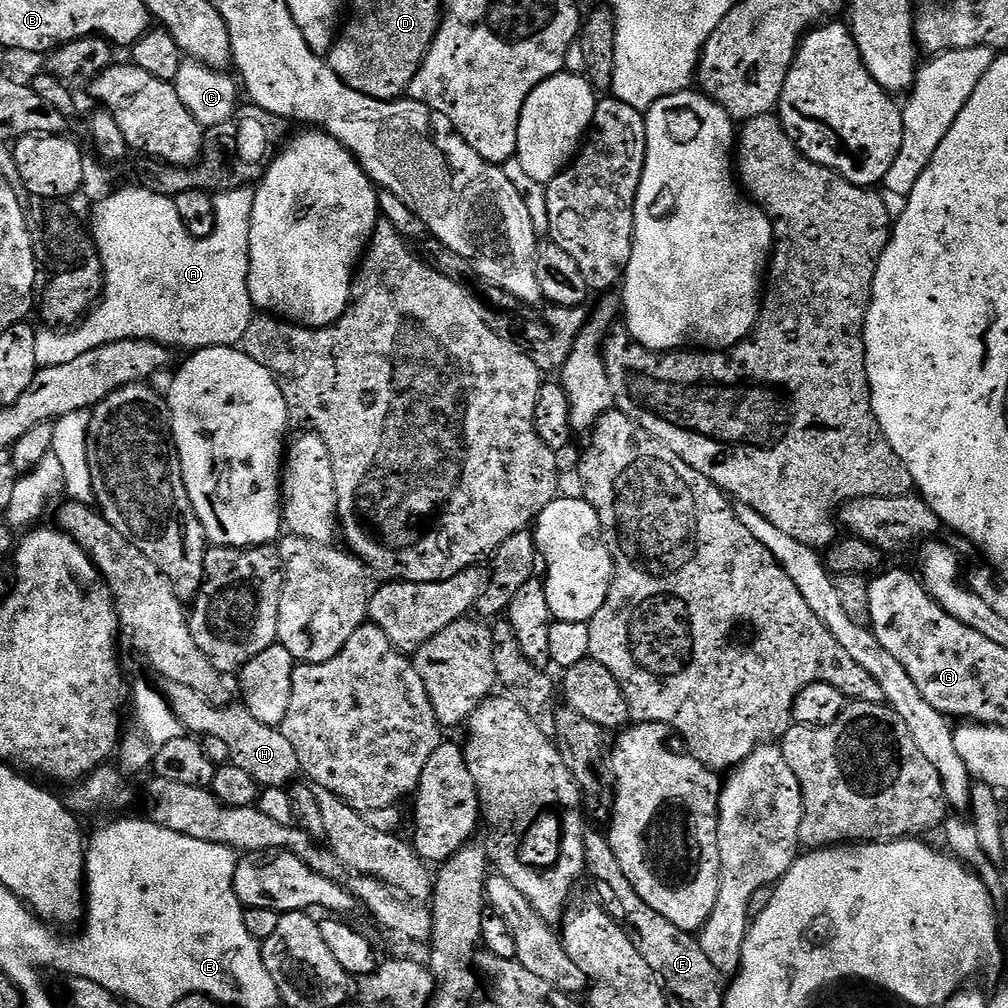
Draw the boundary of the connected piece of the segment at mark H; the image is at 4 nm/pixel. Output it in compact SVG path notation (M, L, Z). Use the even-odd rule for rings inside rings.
M169 680L163 681L162 695L185 733L196 738L209 736L223 741L229 750L230 763L246 770L246 774L250 774L250 778L254 778L261 789L284 788L301 775L298 754L294 754L294 746L290 746L286 734L279 728L271 728L258 722L258 718L254 718L254 714L250 714L243 706L214 706L206 702L202 694L190 690L190 686L182 686L182 682Z

